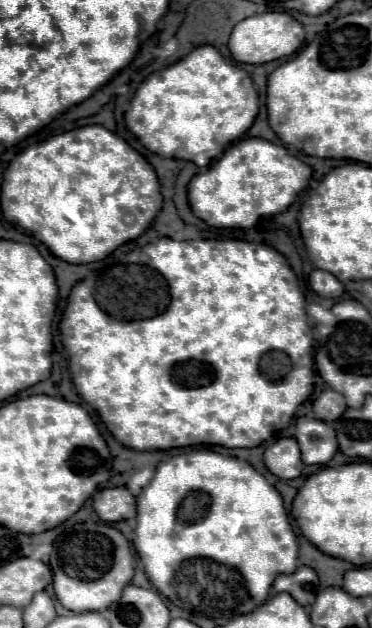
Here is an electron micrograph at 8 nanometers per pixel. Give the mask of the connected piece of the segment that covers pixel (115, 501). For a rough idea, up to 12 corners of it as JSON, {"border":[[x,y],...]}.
{"border":[[127,487],[101,489],[93,509],[105,523],[135,517]]}

